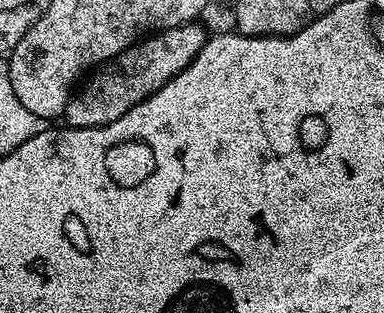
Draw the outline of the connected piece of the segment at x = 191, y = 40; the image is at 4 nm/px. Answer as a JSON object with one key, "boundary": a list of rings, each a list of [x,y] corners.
{"boundary":[[[199,23],[178,25],[144,36],[138,43],[129,46],[124,53],[118,53],[111,61],[98,66],[72,92],[62,120],[72,129],[88,129],[108,125],[113,123],[113,119],[121,119],[125,111],[137,107],[137,103],[161,91],[161,87],[169,83],[169,79],[185,71],[185,67],[193,63],[193,59],[207,42],[208,36],[208,30],[203,30]]]}

